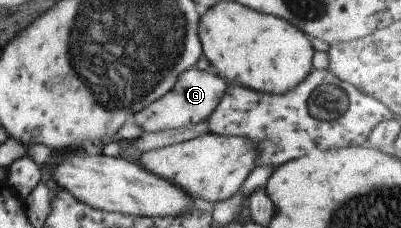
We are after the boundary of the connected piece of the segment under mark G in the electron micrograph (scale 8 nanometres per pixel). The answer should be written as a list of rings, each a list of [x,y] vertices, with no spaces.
[[[198,67],[185,70],[174,83],[174,86],[162,97],[150,103],[150,106],[139,110],[133,118],[143,133],[161,133],[172,129],[186,128],[188,125],[206,122],[207,118],[219,105],[229,82]]]

